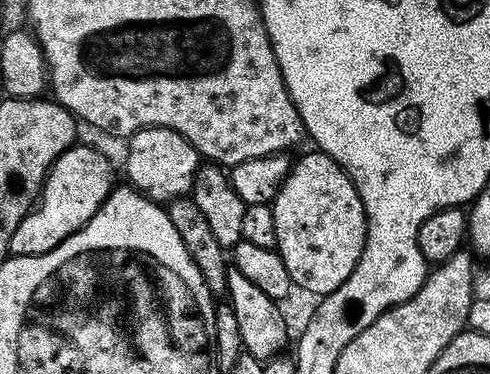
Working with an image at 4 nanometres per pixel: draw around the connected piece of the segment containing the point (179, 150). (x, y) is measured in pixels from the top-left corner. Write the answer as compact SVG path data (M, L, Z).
M167 126L148 127L133 134L127 146L126 172L129 178L127 181L135 189L161 204L185 197L191 191L202 159L194 146L180 133Z

